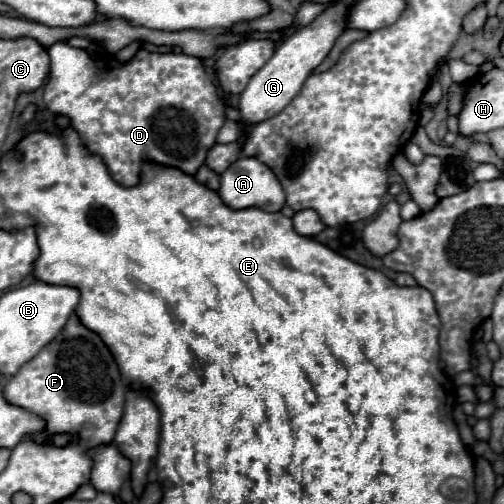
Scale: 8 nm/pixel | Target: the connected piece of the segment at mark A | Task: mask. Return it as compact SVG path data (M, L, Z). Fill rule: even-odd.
M241 156L237 162L233 162L221 174L219 196L223 198L223 202L229 208L235 208L235 210L257 206L265 212L277 212L285 204L285 192L283 192L279 180L277 180L277 176L273 176L271 168L265 168L265 164L261 164L257 158L249 158L249 156Z

